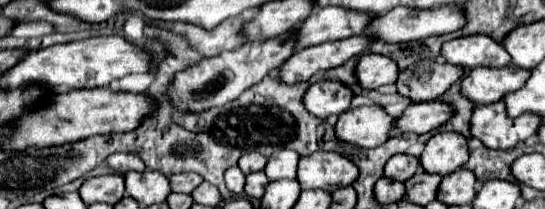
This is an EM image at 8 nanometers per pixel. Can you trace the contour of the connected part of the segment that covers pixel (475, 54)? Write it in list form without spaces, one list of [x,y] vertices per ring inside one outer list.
[[[465,35],[443,45],[441,55],[447,63],[463,65],[467,69],[473,67],[507,67],[511,63],[511,55],[507,49],[491,37],[483,35]]]

